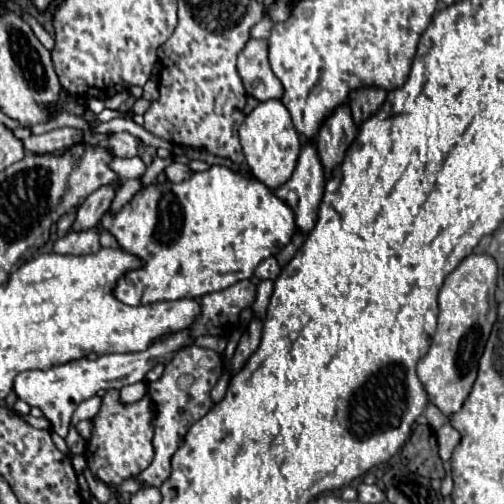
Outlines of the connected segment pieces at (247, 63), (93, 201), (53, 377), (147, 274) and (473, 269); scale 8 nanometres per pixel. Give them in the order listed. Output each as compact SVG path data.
M251 38L243 52L239 54L237 62L237 70L245 84L247 94L255 96L259 102L283 96L283 84L269 66L267 50L269 50L267 40Z
M109 184L109 186L95 190L93 194L89 194L87 200L77 208L75 222L73 222L71 230L77 232L77 230L95 228L97 222L103 218L103 214L109 210L115 192L117 192L117 184Z
M177 332L177 334L169 334L161 340L157 340L151 348L147 348L145 352L133 352L133 354L105 354L99 356L97 360L73 360L61 366L51 366L49 370L25 370L19 372L15 376L15 384L13 384L13 392L17 394L17 398L25 400L29 406L37 406L43 410L45 418L51 422L53 432L59 434L61 438L67 436L69 424L71 424L71 416L75 412L75 408L95 396L99 390L109 390L109 388L123 388L127 384L133 382L141 382L145 378L145 374L155 366L155 364L167 364L169 358L173 358L173 354L177 354L177 350L181 350L183 346L189 346L191 338L189 332Z
M215 164L205 172L195 172L191 178L179 184L165 182L147 186L145 190L137 192L133 200L125 204L123 210L115 216L107 212L99 226L107 228L123 250L145 260L143 268L127 272L117 282L115 296L129 306L161 300L199 298L209 292L225 290L239 280L251 278L257 264L263 258L273 256L277 244L281 248L287 246L297 230L293 210L263 182L259 182L257 178L247 178L241 172L235 172L221 164Z
M469 254L443 282L439 292L439 318L429 352L417 364L417 376L423 382L429 400L445 414L461 410L477 378L479 354L483 354L489 332L497 320L493 298L497 286L497 264L489 254Z

